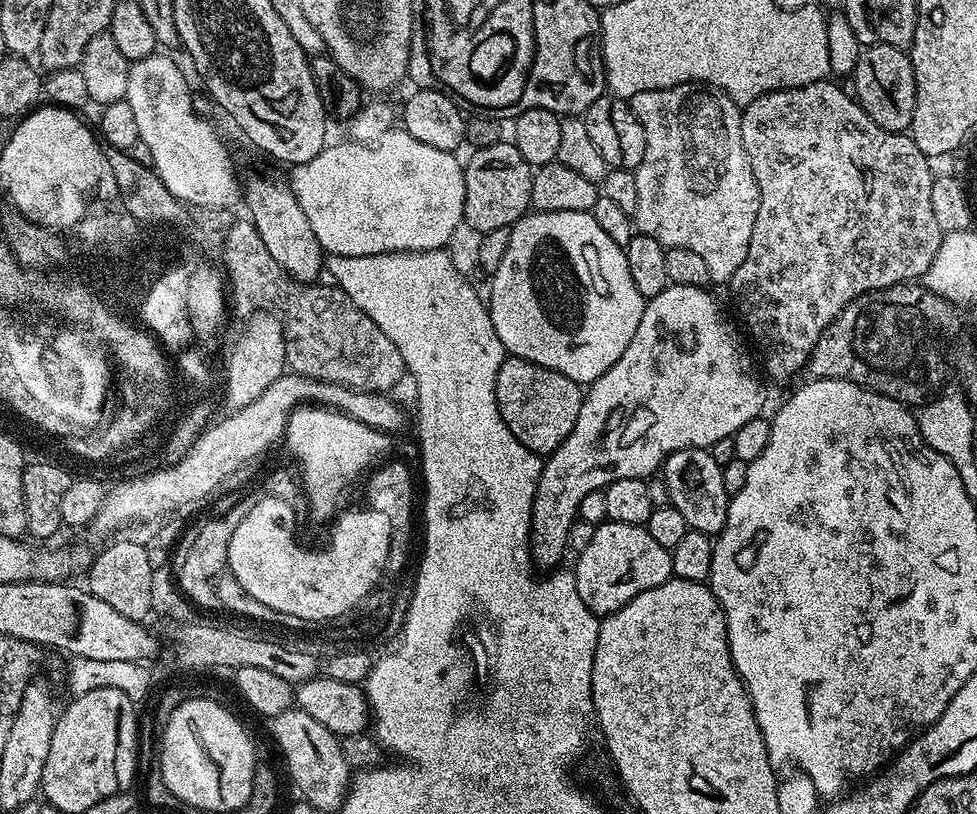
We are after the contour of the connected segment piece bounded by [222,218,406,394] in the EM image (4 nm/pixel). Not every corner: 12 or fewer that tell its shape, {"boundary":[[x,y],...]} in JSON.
{"boundary":[[251,219],[225,234],[240,318],[284,327],[287,367],[388,394],[398,346],[331,283],[295,280]]}

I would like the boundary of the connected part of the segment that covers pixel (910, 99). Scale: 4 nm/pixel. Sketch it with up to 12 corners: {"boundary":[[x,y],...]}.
{"boundary":[[885,44],[856,63],[856,99],[882,130],[907,133],[911,55]]}

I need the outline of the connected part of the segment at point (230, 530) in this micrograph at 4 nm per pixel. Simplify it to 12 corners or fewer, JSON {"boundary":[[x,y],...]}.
{"boundary":[[240,506],[187,525],[176,583],[193,605],[217,603]]}

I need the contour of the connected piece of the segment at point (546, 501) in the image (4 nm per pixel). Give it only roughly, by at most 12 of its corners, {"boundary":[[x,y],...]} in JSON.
{"boundary":[[708,288],[645,303],[546,457],[537,569],[586,494],[710,450],[765,411],[757,361]]}

